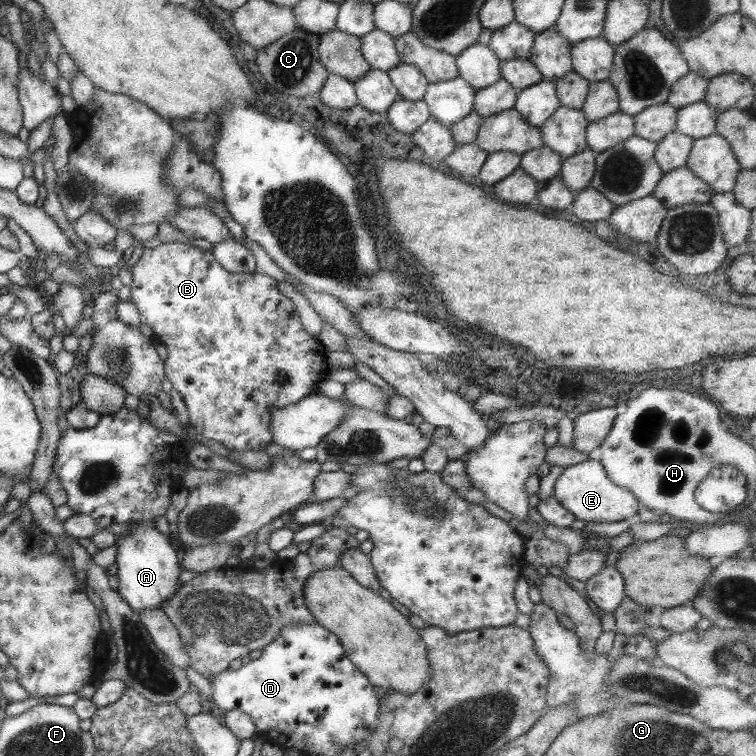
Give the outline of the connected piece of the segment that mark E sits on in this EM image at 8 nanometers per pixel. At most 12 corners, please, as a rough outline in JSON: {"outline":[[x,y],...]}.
{"outline":[[599,461],[556,472],[551,494],[575,520],[635,519],[638,504]]}

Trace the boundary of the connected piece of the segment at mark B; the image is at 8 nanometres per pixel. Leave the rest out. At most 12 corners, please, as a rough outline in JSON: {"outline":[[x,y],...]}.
{"outline":[[145,247],[131,301],[194,435],[261,451],[327,353],[266,275]]}

